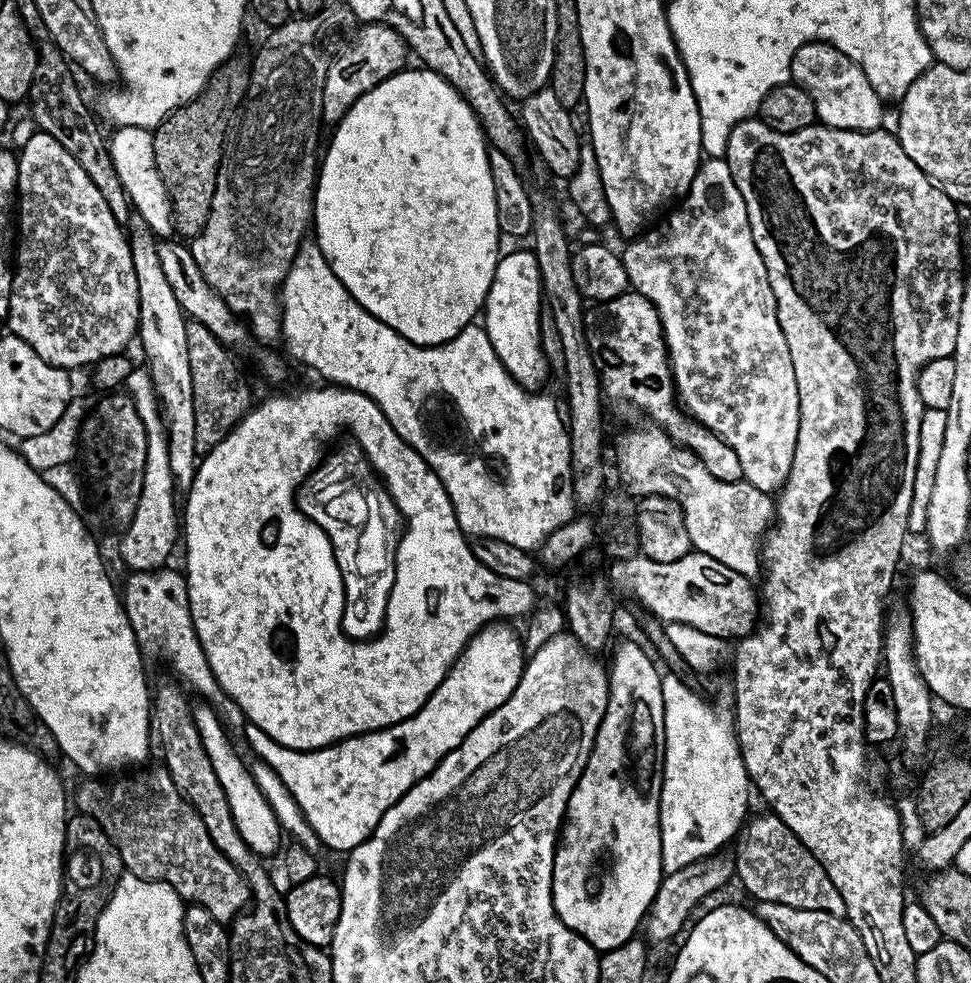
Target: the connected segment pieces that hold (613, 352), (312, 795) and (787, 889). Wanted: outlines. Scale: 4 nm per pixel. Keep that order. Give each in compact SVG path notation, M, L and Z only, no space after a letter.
M629 290L618 298L607 301L608 324L591 329L589 349L594 366L600 375L603 395L610 401L621 400L649 416L653 425L659 426L677 444L689 448L695 456L722 482L734 482L742 477L742 462L724 440L719 440L709 428L689 418L678 407L676 385L672 383L672 365L668 362L668 348L664 345L664 331L658 310L640 292Z
M493 622L484 625L469 640L464 653L452 663L446 678L434 690L434 694L430 694L428 701L413 716L389 728L363 732L361 736L351 736L328 748L316 748L313 752L282 746L274 742L270 734L258 730L258 726L253 724L248 724L243 729L249 746L256 751L253 753L266 761L270 770L274 770L274 774L282 778L282 782L286 782L286 790L294 794L294 802L298 802L306 822L310 822L314 834L325 849L333 848L336 852L347 854L357 848L375 830L378 822L382 822L382 814L386 814L386 810L390 810L390 806L394 806L394 802L398 802L402 794L406 794L419 780L429 776L440 759L458 747L466 734L470 734L470 730L474 730L474 726L482 722L482 718L498 710L498 706L502 706L502 702L506 702L506 698L514 694L524 673L526 648L521 637L519 640L515 630L508 624L511 623Z
M753 815L743 825L740 845L734 848L736 876L753 896L753 901L781 903L799 910L825 911L843 917L846 902L842 902L842 894L838 894L834 882L830 882L830 874L822 870L818 858L810 854L810 850L777 816L767 815Z

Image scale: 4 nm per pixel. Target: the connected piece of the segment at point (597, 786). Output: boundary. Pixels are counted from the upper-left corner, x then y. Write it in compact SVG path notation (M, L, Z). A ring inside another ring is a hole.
M624 640L612 656L608 668L608 705L598 726L590 758L570 794L554 854L554 910L570 930L586 938L600 954L622 946L637 935L666 875L662 866L659 818L660 787L664 781L662 672L656 669L657 661L644 653L645 645L641 644Z

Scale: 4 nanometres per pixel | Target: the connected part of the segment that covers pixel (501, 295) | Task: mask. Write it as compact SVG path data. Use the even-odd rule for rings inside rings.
M527 247L517 252L505 251L494 270L494 282L484 299L482 327L494 346L494 354L510 375L529 390L539 389L544 379L549 379L548 359L540 345L540 305L542 287L538 258Z

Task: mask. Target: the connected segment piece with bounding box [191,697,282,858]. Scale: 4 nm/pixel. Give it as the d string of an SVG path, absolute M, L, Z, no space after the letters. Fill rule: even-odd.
M195 697L191 701L191 716L194 718L198 734L202 738L203 749L215 770L218 782L223 784L223 792L230 804L231 817L238 834L242 834L242 842L250 846L250 850L261 858L267 858L281 851L280 836L282 829L278 818L274 818L274 810L270 810L270 802L266 802L266 794L258 790L258 784L250 774L245 757L236 752L229 736L227 727L223 724L219 713L203 697Z

